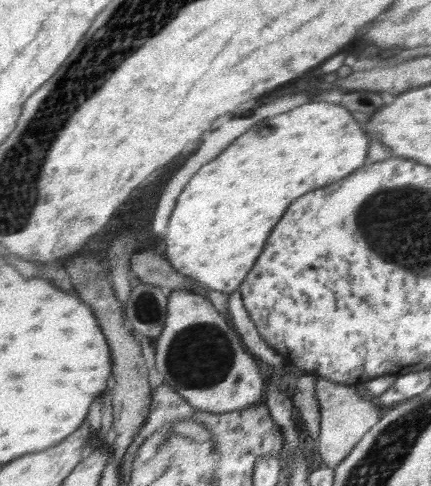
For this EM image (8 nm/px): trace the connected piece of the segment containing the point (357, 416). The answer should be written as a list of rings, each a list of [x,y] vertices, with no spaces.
[[[315,375],[316,398],[321,412],[320,432],[316,440],[318,452],[330,469],[336,468],[378,421],[377,403],[373,399],[357,396],[355,385],[346,386]]]

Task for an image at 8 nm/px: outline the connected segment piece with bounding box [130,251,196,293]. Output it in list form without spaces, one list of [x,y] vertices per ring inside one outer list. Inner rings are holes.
[[[152,251],[135,253],[131,256],[130,268],[139,280],[153,284],[165,292],[172,290],[186,290],[192,293],[196,288],[193,281],[186,275],[176,272],[172,265],[161,255],[154,255]]]

